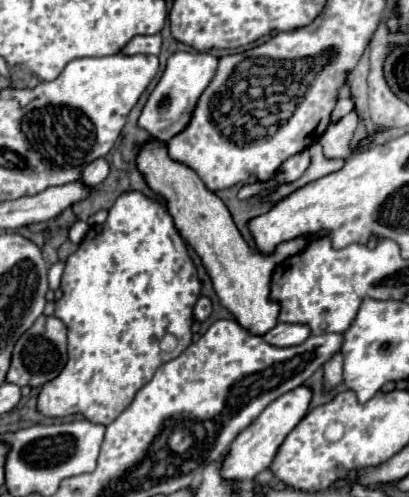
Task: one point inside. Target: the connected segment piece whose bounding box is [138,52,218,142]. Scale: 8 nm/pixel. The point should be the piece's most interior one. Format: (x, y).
(166, 113)

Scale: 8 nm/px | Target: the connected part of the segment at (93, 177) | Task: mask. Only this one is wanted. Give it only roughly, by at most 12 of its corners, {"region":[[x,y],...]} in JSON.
{"region":[[106,158],[84,168],[80,180],[88,186],[104,182],[110,174]]}

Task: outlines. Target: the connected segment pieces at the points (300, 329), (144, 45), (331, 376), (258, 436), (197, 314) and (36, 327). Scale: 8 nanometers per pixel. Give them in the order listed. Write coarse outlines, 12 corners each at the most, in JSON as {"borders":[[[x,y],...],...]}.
{"borders":[[[278,322],[262,338],[272,346],[302,344],[304,324]],[[160,34],[134,36],[120,54],[158,54]],[[342,352],[324,364],[326,388],[342,382]],[[302,384],[264,408],[230,444],[222,476],[252,480],[306,416]],[[206,296],[194,306],[194,320],[204,322],[212,312]],[[40,316],[12,352],[6,382],[42,386],[66,364],[66,326]]]}

